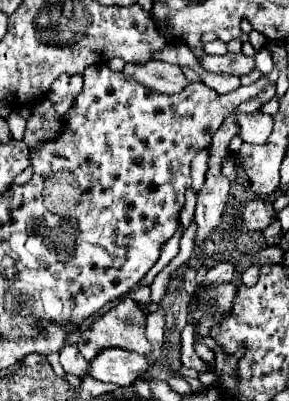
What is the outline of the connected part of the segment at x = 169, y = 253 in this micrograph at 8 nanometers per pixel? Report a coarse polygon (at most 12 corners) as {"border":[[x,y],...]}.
{"border":[[181,228],[162,247],[159,259],[139,281],[151,285],[179,252]]}

